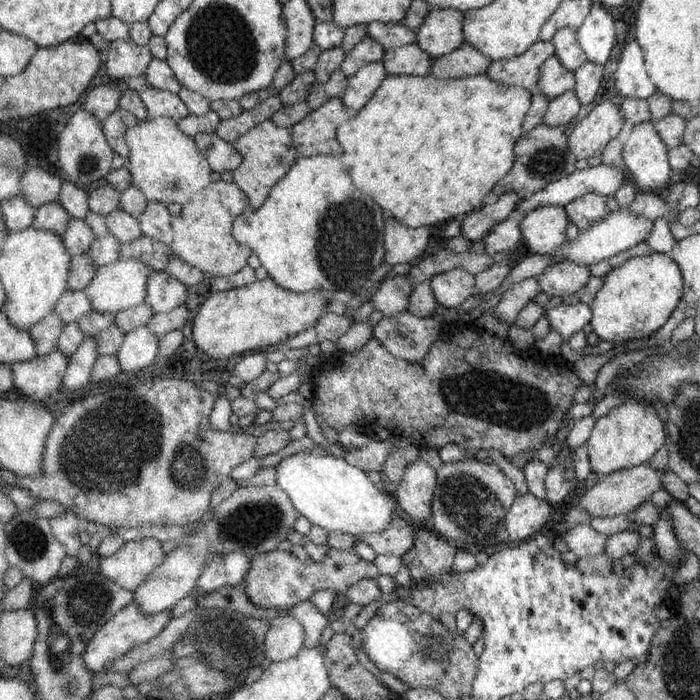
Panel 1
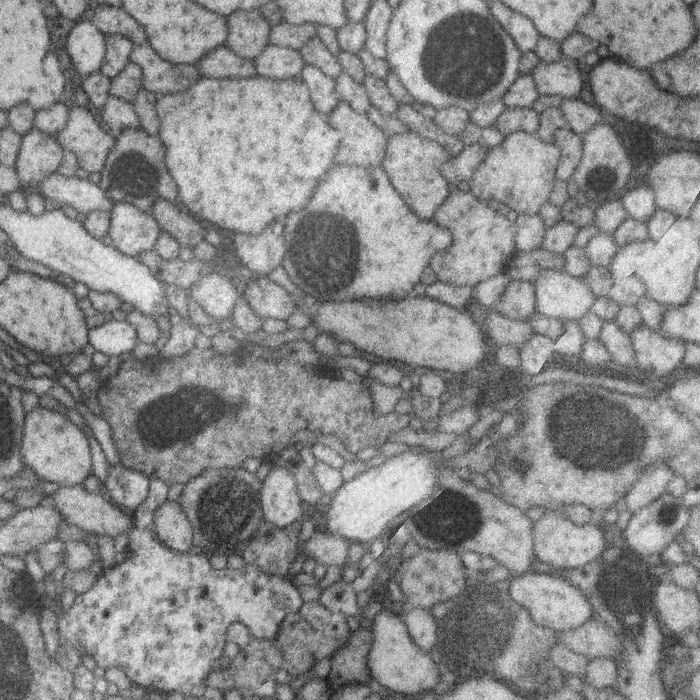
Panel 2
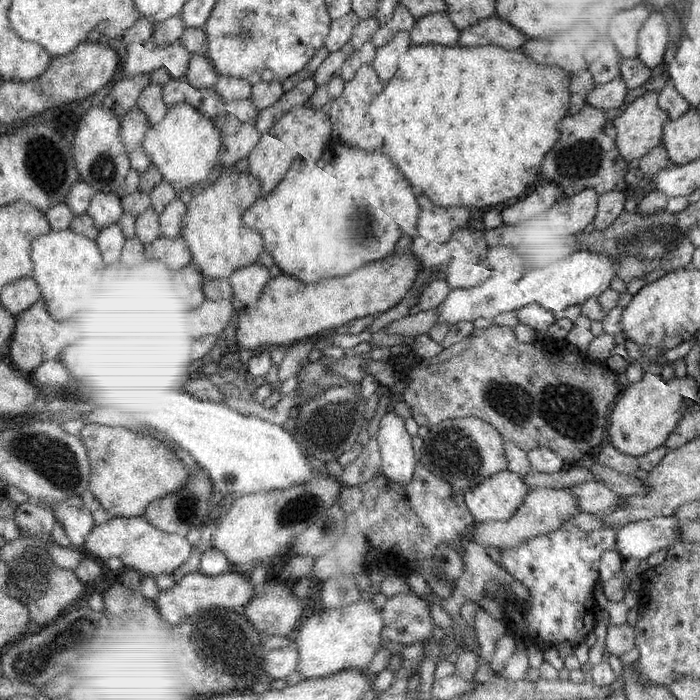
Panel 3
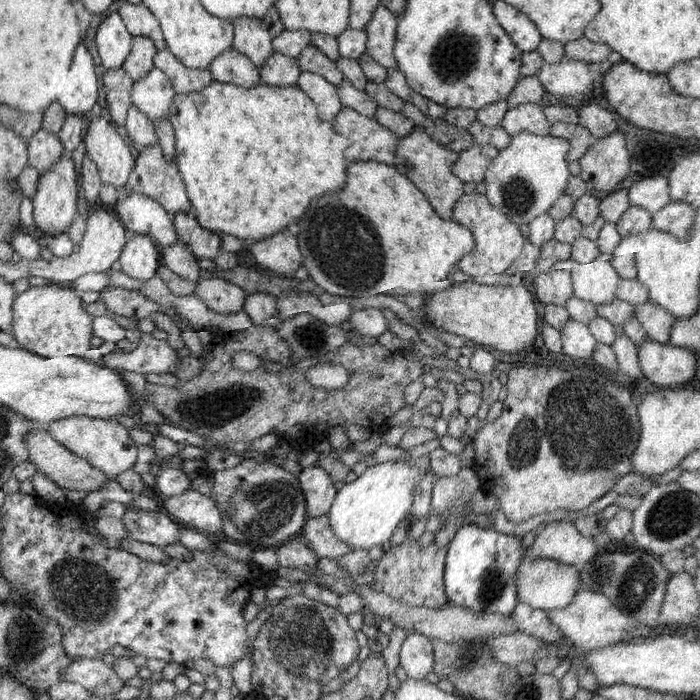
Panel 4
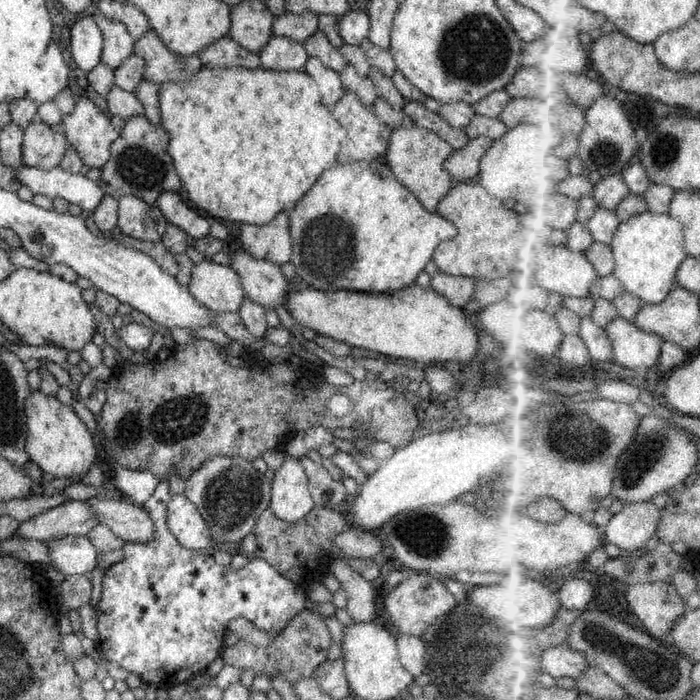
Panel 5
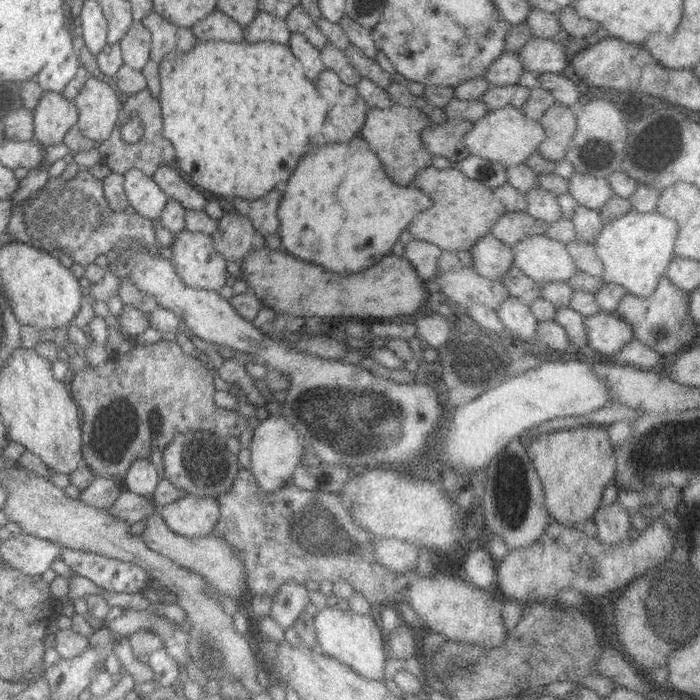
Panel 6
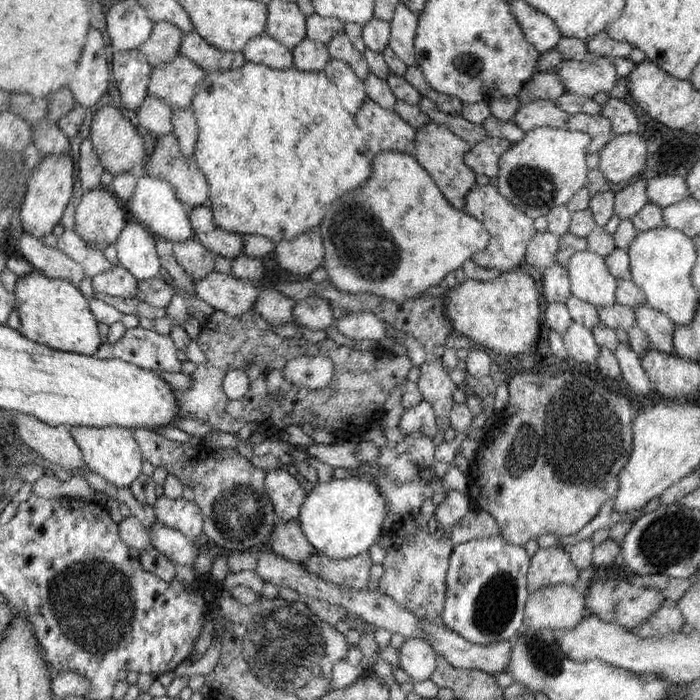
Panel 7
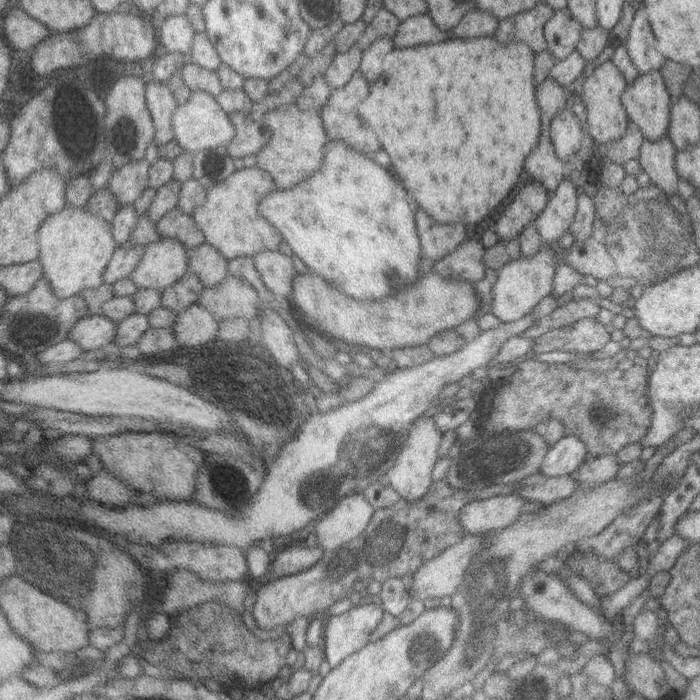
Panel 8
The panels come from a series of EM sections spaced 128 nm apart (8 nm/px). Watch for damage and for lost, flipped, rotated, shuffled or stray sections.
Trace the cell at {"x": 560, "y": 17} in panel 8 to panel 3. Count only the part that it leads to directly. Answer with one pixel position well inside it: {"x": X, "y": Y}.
{"x": 602, "y": 60}

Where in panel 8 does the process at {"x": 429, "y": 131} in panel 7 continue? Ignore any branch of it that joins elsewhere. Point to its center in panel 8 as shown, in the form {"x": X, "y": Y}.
{"x": 296, "y": 145}

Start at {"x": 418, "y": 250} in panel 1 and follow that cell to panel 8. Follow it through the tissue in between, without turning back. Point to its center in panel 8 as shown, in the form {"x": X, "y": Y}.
{"x": 434, "y": 240}

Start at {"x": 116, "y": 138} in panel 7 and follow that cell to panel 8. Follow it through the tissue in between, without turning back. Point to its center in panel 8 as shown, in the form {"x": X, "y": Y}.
{"x": 601, "y": 96}

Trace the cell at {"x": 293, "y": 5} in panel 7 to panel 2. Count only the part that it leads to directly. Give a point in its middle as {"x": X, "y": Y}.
{"x": 249, "y": 32}

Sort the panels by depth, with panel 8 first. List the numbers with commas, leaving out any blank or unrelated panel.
8, 6, 3, 5, 2, 1, 4, 7

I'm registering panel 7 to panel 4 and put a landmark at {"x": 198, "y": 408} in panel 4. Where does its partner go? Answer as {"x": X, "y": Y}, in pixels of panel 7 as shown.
{"x": 183, "y": 403}

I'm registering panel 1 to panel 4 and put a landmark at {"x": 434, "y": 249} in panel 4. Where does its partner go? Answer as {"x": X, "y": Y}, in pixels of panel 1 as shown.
{"x": 266, "y": 241}

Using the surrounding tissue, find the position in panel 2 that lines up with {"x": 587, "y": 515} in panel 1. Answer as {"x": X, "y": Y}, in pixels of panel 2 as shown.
{"x": 106, "y": 526}

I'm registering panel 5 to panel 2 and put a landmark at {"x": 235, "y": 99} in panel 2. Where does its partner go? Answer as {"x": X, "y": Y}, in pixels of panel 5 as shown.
{"x": 245, "y": 96}

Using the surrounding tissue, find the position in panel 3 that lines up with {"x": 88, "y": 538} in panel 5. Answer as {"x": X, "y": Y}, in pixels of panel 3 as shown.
{"x": 607, "y": 521}

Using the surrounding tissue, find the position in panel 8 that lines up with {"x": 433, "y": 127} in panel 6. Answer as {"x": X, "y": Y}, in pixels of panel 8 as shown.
{"x": 251, "y": 127}

